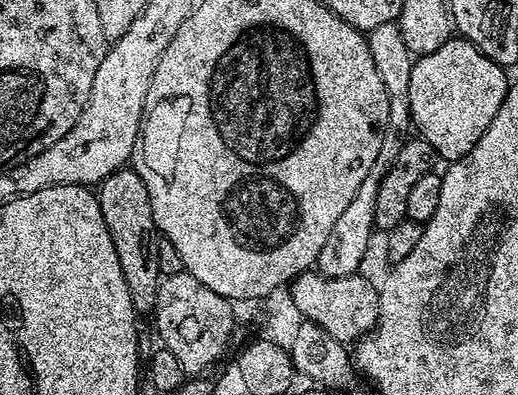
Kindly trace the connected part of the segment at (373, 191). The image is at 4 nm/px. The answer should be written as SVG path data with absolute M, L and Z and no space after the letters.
M396 22L385 23L373 29L367 35L367 46L372 52L372 59L376 64L376 70L384 81L386 93L386 114L385 126L382 128L379 153L372 162L368 174L364 176L363 182L356 190L356 195L349 202L347 209L336 218L328 239L318 255L317 271L326 277L346 277L355 275L368 248L372 230L375 231L375 208L376 198L379 196L380 182L384 175L388 174L392 165L396 162L397 155L407 144L413 129L411 118L411 98L409 97L409 83L411 82L411 66L414 58L404 43L403 35Z

